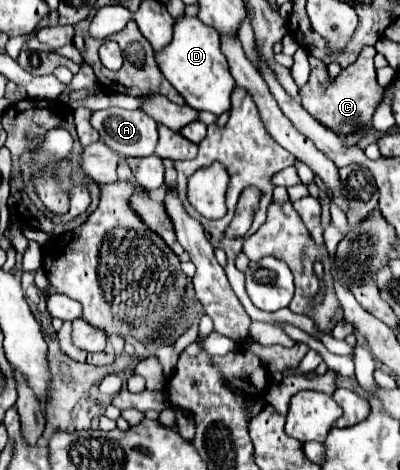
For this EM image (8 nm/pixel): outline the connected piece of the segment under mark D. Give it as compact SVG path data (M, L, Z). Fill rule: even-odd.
M179 16L173 24L173 40L155 52L155 60L165 74L165 78L175 86L175 90L185 98L185 102L195 110L209 110L215 116L231 110L231 90L235 80L229 74L227 60L219 50L219 32L203 24L197 16Z

